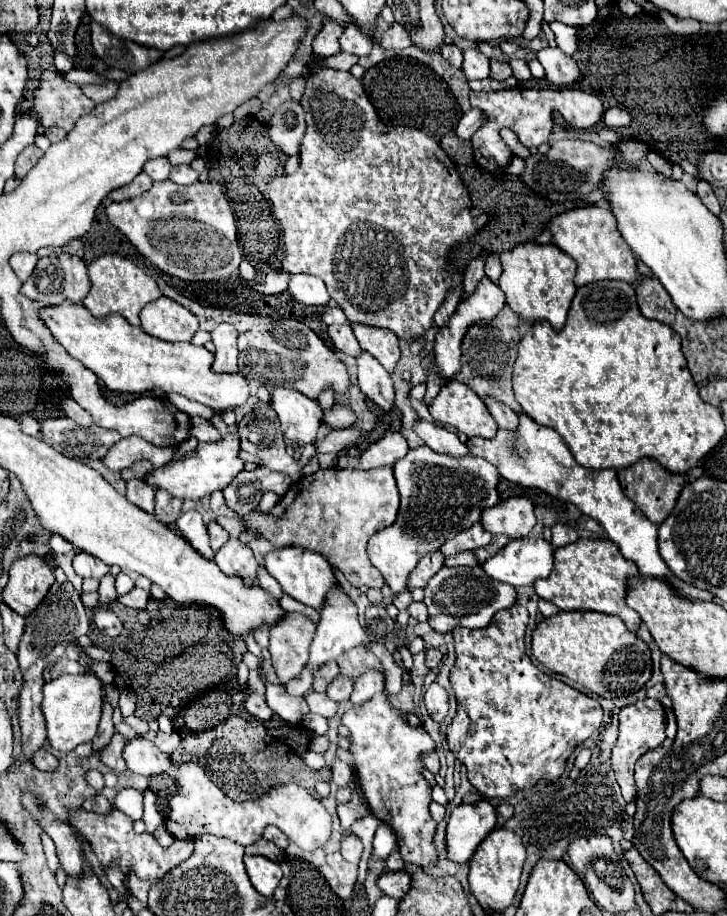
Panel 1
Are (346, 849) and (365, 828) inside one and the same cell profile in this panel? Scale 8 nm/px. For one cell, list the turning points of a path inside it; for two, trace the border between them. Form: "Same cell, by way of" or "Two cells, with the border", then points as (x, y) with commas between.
Two cells, with the border (350, 832), (357, 835), (361, 839), (361, 842), (364, 846), (364, 851), (361, 860), (359, 864), (357, 864)

